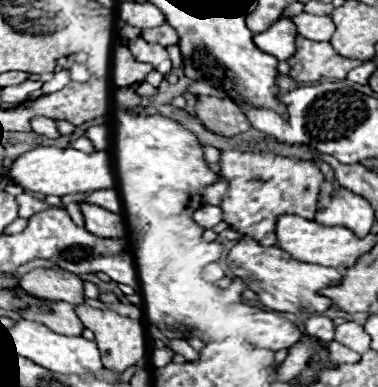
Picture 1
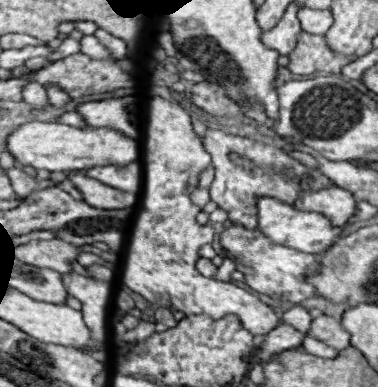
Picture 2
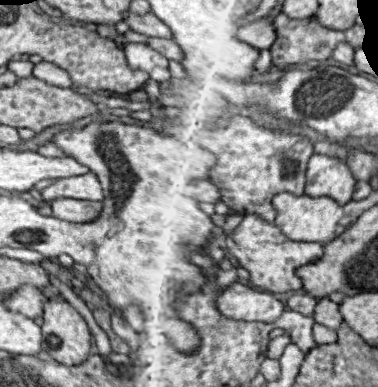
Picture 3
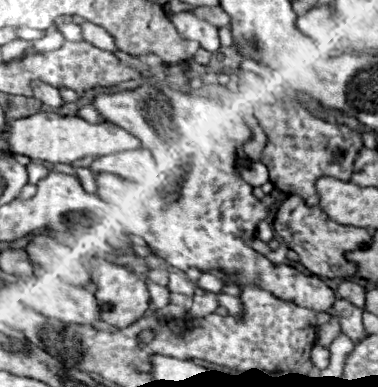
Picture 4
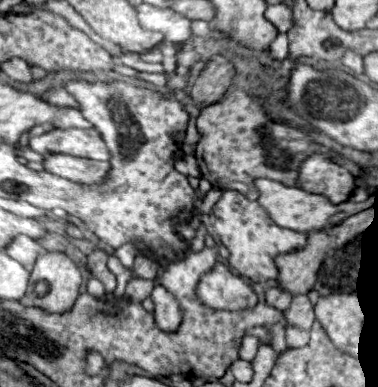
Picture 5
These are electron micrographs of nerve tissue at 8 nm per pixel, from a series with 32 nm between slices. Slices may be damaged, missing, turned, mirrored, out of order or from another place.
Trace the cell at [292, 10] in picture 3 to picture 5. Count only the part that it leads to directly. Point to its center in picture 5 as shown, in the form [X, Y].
[323, 0]

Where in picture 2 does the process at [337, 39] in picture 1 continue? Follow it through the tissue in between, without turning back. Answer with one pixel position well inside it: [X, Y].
[358, 17]

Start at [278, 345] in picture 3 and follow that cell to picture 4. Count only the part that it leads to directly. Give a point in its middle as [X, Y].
[328, 332]

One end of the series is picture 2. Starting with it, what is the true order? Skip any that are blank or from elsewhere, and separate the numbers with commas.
2, 1, 4, 3, 5

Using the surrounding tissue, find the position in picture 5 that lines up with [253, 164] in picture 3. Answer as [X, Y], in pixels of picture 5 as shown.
[234, 143]

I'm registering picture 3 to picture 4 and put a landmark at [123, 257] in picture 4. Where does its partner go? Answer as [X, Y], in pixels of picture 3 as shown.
[69, 287]

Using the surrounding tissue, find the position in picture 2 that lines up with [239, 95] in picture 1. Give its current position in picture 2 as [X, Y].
[233, 83]

